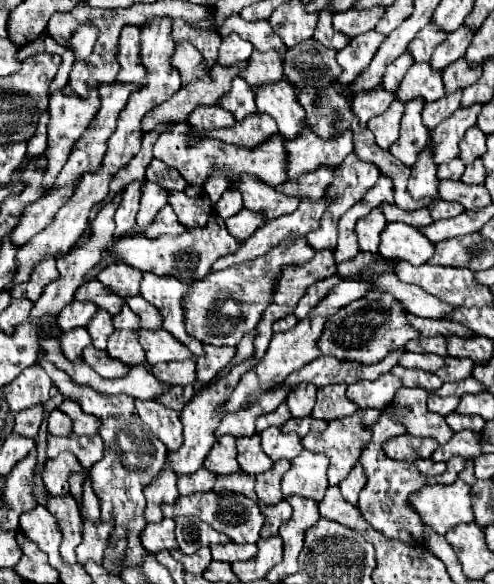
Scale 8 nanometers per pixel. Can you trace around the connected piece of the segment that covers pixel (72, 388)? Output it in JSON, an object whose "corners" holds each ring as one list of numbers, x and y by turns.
{"corners":[[46,352,38,354,38,364,46,370,46,374,52,378,54,386,66,398,76,400,84,412,90,412,102,420,100,436,106,444,106,454,100,462,96,462,90,468,90,478,92,478,94,492,98,494,98,498,106,498,104,512,110,512,110,518,114,520,114,528,112,528,108,546,118,544,118,540,128,542,124,558,120,562,120,568,140,568,142,560,148,556,146,548,142,548,142,542,140,542,140,532,146,526,144,514,142,514,146,500,144,500,142,492,144,492,146,484,150,484,150,480,154,480,154,476,158,476,158,472,162,470,168,450,150,432,150,428,146,428,146,424,142,424,142,420,134,408,134,398,124,396,124,394,108,396,108,394,96,392,88,384,74,384,74,380,70,380,70,376,66,376,66,372,62,372,60,368,54,368,54,364,50,364,46,360]]}

